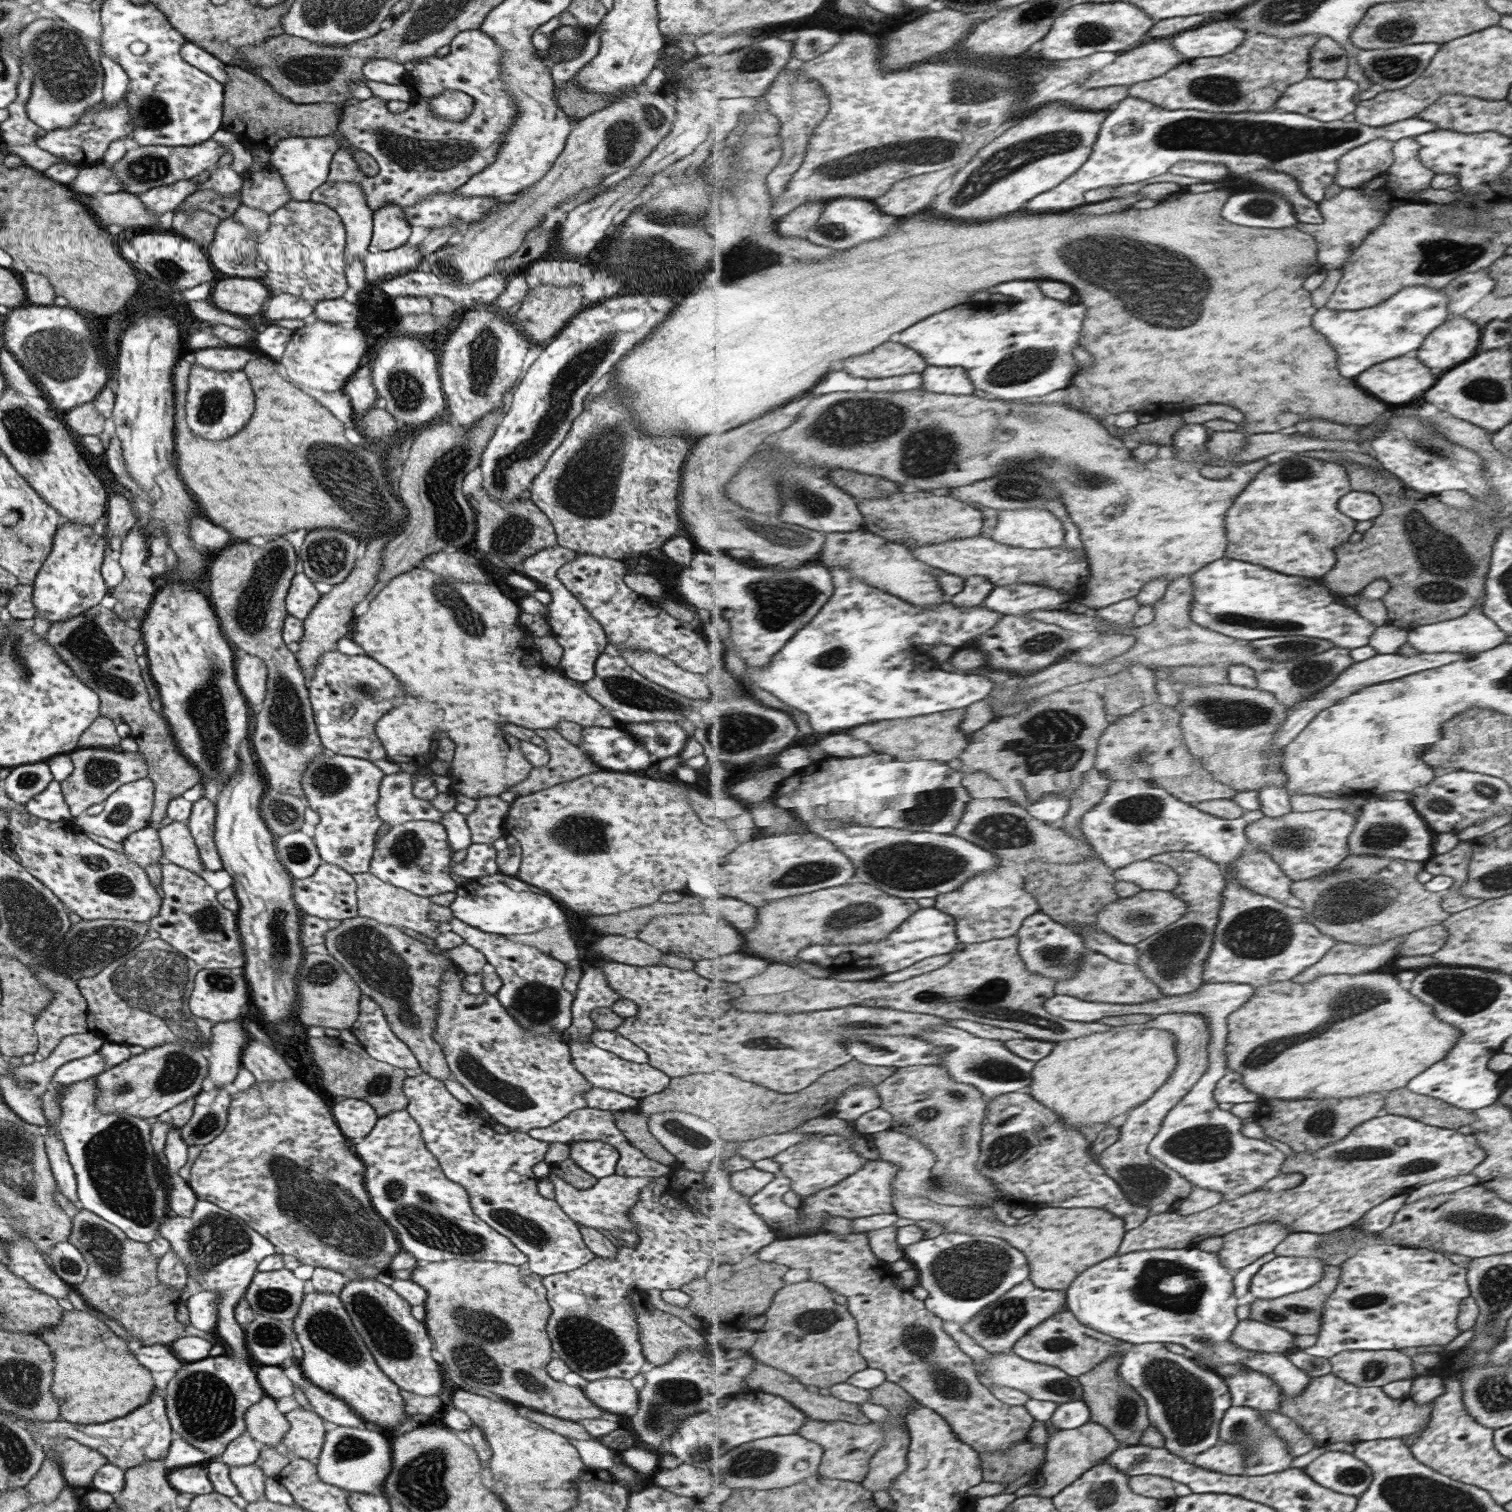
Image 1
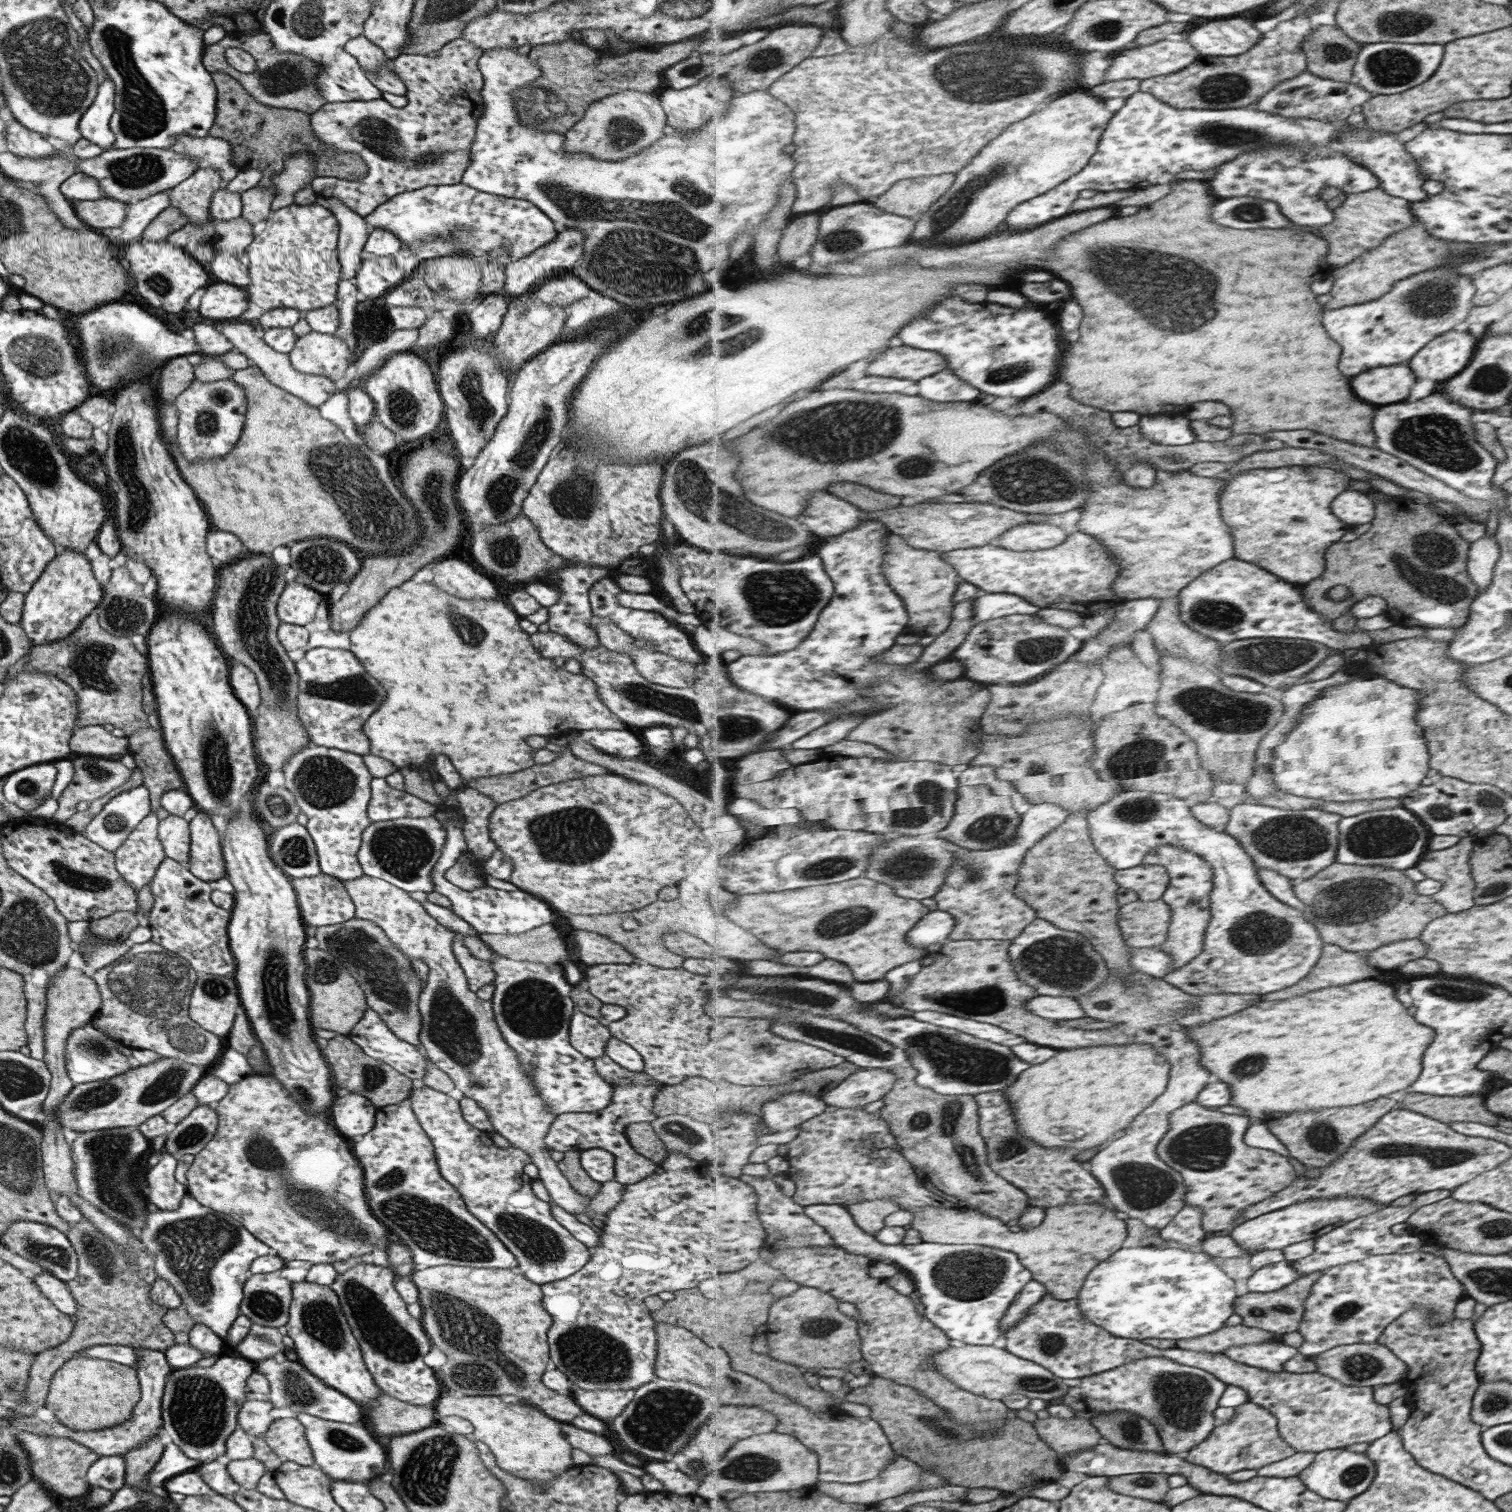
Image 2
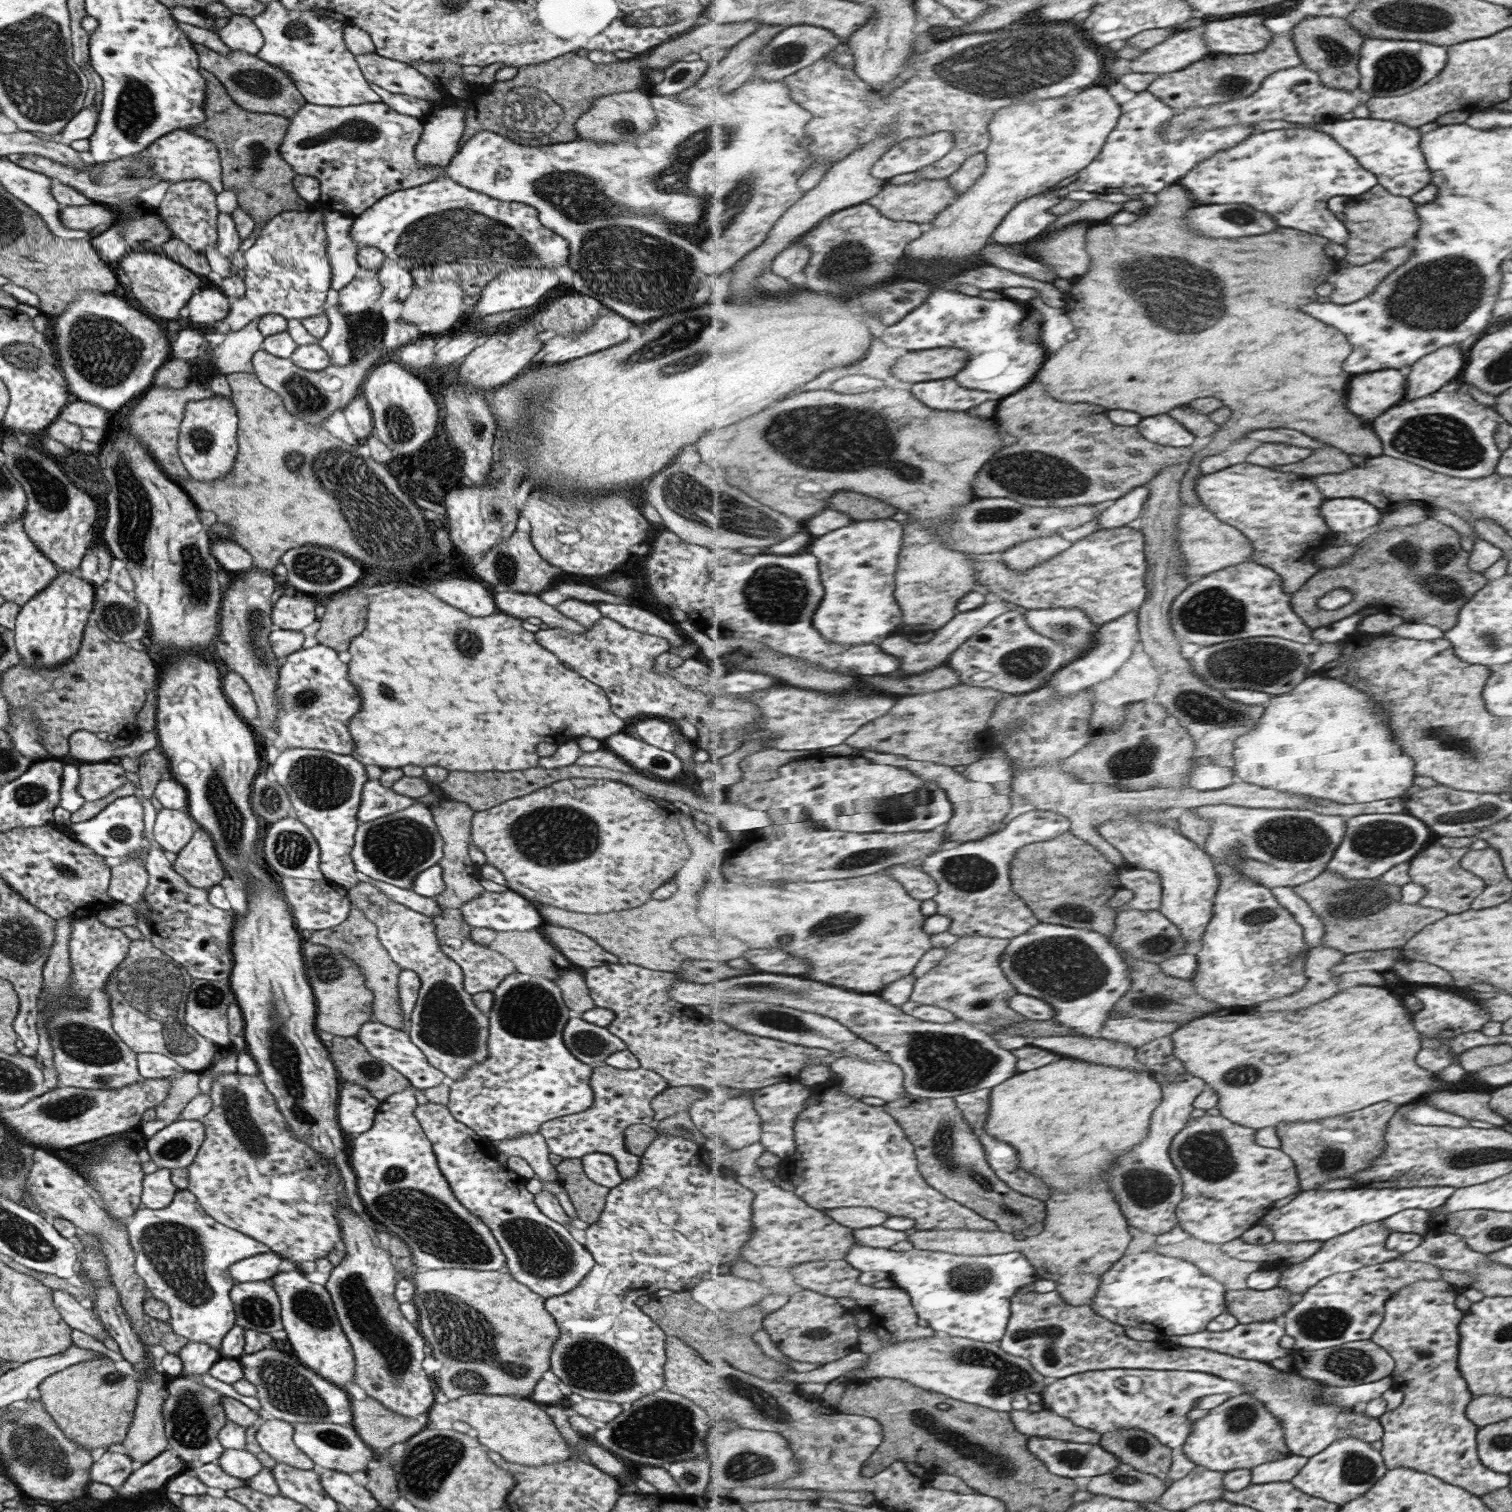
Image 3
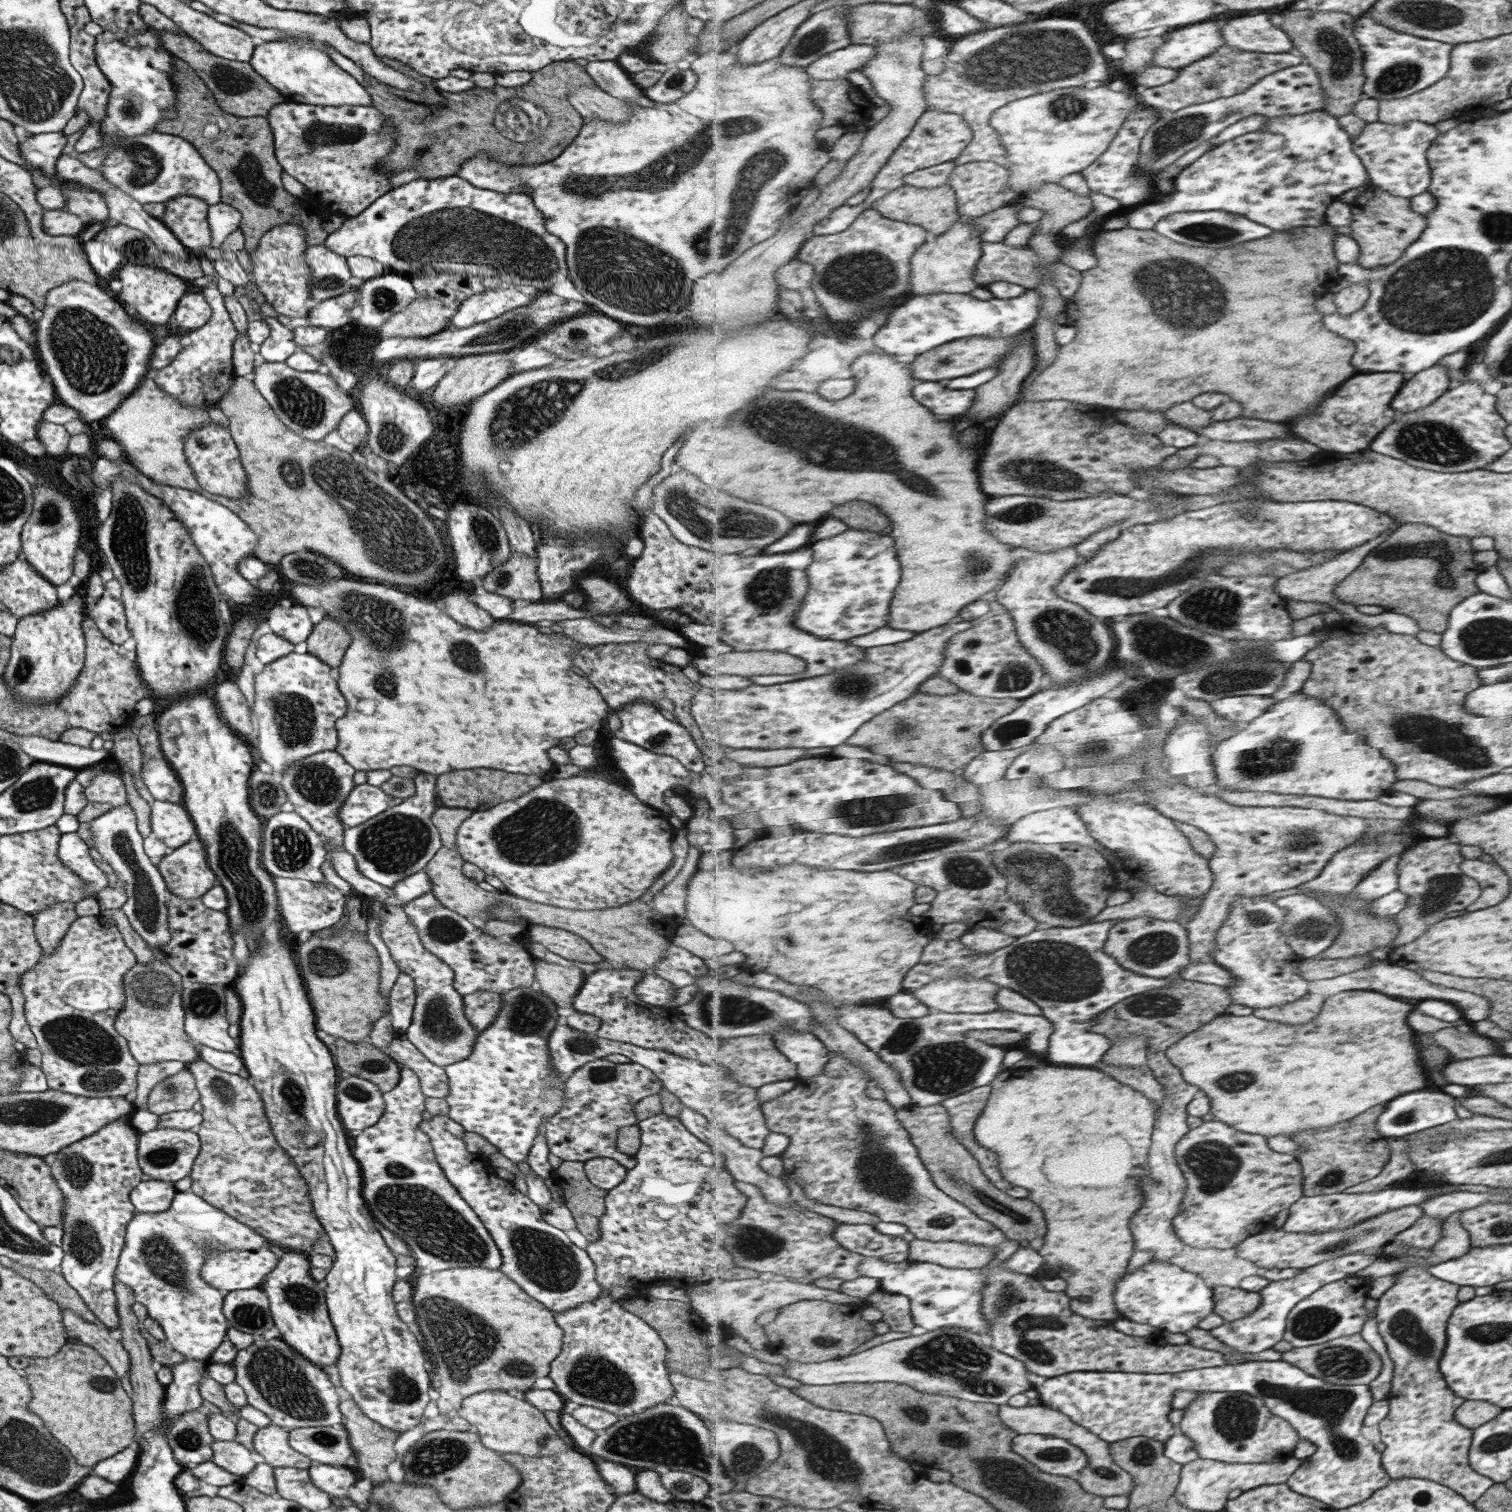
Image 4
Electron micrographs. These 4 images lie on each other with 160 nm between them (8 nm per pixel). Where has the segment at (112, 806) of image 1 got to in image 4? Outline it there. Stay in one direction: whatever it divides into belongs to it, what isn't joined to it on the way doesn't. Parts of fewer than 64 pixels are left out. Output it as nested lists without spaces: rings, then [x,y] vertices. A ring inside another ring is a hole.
[[[129,804],[113,808],[97,819],[89,822],[89,830],[93,836],[95,851],[103,861],[107,862],[115,872],[117,880],[124,884],[127,900],[120,906],[130,928],[141,936],[147,946],[156,947],[162,952],[169,940],[167,932],[167,908],[165,906],[166,884],[155,864],[142,850],[142,838],[135,825],[135,816]]]

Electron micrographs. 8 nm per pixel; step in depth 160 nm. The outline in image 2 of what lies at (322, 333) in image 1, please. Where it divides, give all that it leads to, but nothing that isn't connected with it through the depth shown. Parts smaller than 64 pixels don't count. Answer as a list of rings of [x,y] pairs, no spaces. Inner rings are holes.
[[[310,331],[301,338],[287,353],[293,371],[303,375],[323,376],[333,382],[344,378],[349,367],[350,350],[345,342],[329,334]]]

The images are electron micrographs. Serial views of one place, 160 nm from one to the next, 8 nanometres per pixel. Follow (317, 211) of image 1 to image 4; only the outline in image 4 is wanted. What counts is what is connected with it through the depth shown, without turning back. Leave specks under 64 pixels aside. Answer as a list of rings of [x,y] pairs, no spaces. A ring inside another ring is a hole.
[[[285,223],[271,227],[259,239],[255,250],[251,252],[251,276],[257,292],[263,300],[279,315],[283,317],[307,316],[307,300],[310,294],[310,270],[303,258],[305,249],[304,228],[302,226]],[[204,286],[200,291],[209,306],[211,317],[200,328],[192,329],[184,336],[179,334],[182,349],[174,355],[171,363],[151,375],[154,384],[165,395],[174,396],[186,407],[210,407],[219,402],[228,391],[231,379],[235,376],[231,366],[232,345],[235,341],[235,328],[225,310],[224,299],[216,287]]]

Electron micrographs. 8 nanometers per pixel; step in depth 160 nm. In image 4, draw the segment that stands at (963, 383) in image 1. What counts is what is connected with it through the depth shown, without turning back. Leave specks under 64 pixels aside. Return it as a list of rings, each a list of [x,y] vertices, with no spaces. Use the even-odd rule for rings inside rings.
[[[920,381],[915,398],[937,416],[959,416],[975,404],[976,389],[955,390],[937,382]]]

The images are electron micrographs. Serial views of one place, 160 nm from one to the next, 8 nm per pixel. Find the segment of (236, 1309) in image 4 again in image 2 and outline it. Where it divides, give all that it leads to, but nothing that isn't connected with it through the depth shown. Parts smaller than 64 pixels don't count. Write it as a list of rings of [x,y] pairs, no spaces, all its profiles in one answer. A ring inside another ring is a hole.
[[[280,1270],[271,1273],[252,1275],[243,1284],[243,1297],[239,1312],[251,1324],[283,1329],[287,1323],[288,1308],[291,1302],[291,1282],[281,1276]]]

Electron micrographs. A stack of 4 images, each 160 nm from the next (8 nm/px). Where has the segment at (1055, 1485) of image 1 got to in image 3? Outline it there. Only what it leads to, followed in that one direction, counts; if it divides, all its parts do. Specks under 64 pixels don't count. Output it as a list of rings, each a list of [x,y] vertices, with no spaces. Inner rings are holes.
[[[1015,1410],[1010,1412],[1019,1432],[1027,1436],[1041,1436],[1057,1440],[1076,1443],[1097,1444],[1101,1434],[1096,1430],[1077,1426],[1071,1419],[1059,1416],[1052,1410],[1030,1412],[1029,1410]]]

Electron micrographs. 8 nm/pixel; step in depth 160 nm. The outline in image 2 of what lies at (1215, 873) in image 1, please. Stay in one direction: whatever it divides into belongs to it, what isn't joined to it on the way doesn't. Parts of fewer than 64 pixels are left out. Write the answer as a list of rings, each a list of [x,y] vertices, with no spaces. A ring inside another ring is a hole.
[[[1163,845],[1155,849],[1144,859],[1144,863],[1166,866],[1171,875],[1170,885],[1162,899],[1172,908],[1173,917],[1166,941],[1159,949],[1172,956],[1172,968],[1180,969],[1201,955],[1206,946],[1206,932],[1212,919],[1210,905],[1214,889],[1213,867],[1198,853],[1175,845]]]

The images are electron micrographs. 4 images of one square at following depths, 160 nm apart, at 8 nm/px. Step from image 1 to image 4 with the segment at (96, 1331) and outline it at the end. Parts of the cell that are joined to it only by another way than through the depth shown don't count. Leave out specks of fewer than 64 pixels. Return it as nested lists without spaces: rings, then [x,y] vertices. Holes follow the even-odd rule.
[[[70,1339],[55,1354],[33,1359],[19,1372],[31,1394],[27,1409],[40,1418],[51,1436],[71,1453],[79,1466],[92,1467],[99,1460],[134,1445],[132,1402],[122,1390],[116,1372],[94,1348]]]

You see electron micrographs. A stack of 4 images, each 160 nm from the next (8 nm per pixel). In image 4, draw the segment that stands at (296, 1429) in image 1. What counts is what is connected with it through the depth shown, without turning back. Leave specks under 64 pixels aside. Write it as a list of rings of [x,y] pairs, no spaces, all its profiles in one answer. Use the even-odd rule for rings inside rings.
[[[269,1423],[258,1428],[252,1438],[254,1452],[262,1456],[271,1468],[307,1469],[312,1464],[306,1456],[293,1450],[288,1443],[288,1432],[280,1426]]]

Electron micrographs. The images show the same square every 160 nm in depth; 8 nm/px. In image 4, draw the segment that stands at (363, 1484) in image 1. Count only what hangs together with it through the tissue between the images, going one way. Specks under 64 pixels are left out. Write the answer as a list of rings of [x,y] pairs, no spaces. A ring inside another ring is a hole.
[[[342,1423],[337,1426],[318,1426],[294,1428],[288,1432],[289,1446],[300,1455],[306,1456],[311,1462],[325,1464],[329,1466],[345,1467],[345,1462],[354,1456],[352,1448],[349,1446],[348,1434]]]

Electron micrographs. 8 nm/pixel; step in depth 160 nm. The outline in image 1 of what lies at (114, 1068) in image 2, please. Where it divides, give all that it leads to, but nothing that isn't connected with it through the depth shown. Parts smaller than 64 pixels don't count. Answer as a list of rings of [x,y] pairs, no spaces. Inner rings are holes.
[[[99,1050],[95,1053],[80,1057],[65,1064],[62,1064],[52,1074],[51,1083],[70,1085],[78,1083],[80,1080],[89,1079],[103,1073],[107,1069],[104,1067],[103,1059],[99,1056]]]

